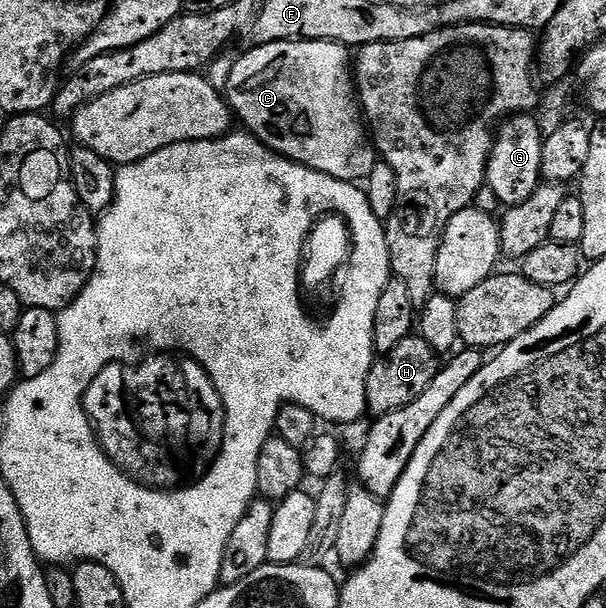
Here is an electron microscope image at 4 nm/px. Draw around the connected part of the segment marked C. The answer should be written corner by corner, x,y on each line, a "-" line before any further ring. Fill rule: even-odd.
260,43
248,51
228,71
226,102
235,118
245,123
269,151
300,163
303,167
326,173
338,181
359,184
375,169
378,152
366,134
366,123
354,86
349,48
340,43

